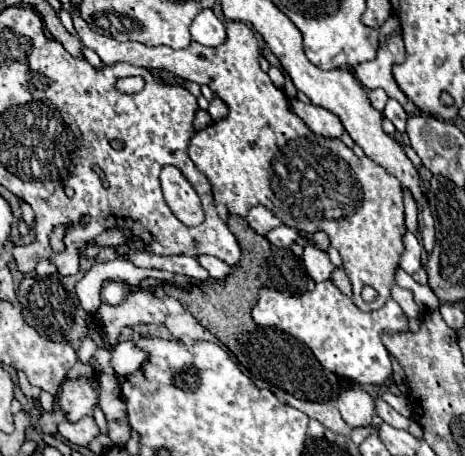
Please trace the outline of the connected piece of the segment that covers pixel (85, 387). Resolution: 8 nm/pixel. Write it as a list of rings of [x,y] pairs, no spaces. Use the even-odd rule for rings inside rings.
[[[66,380],[58,394],[60,410],[70,422],[92,414],[92,406],[98,404],[98,380]]]

